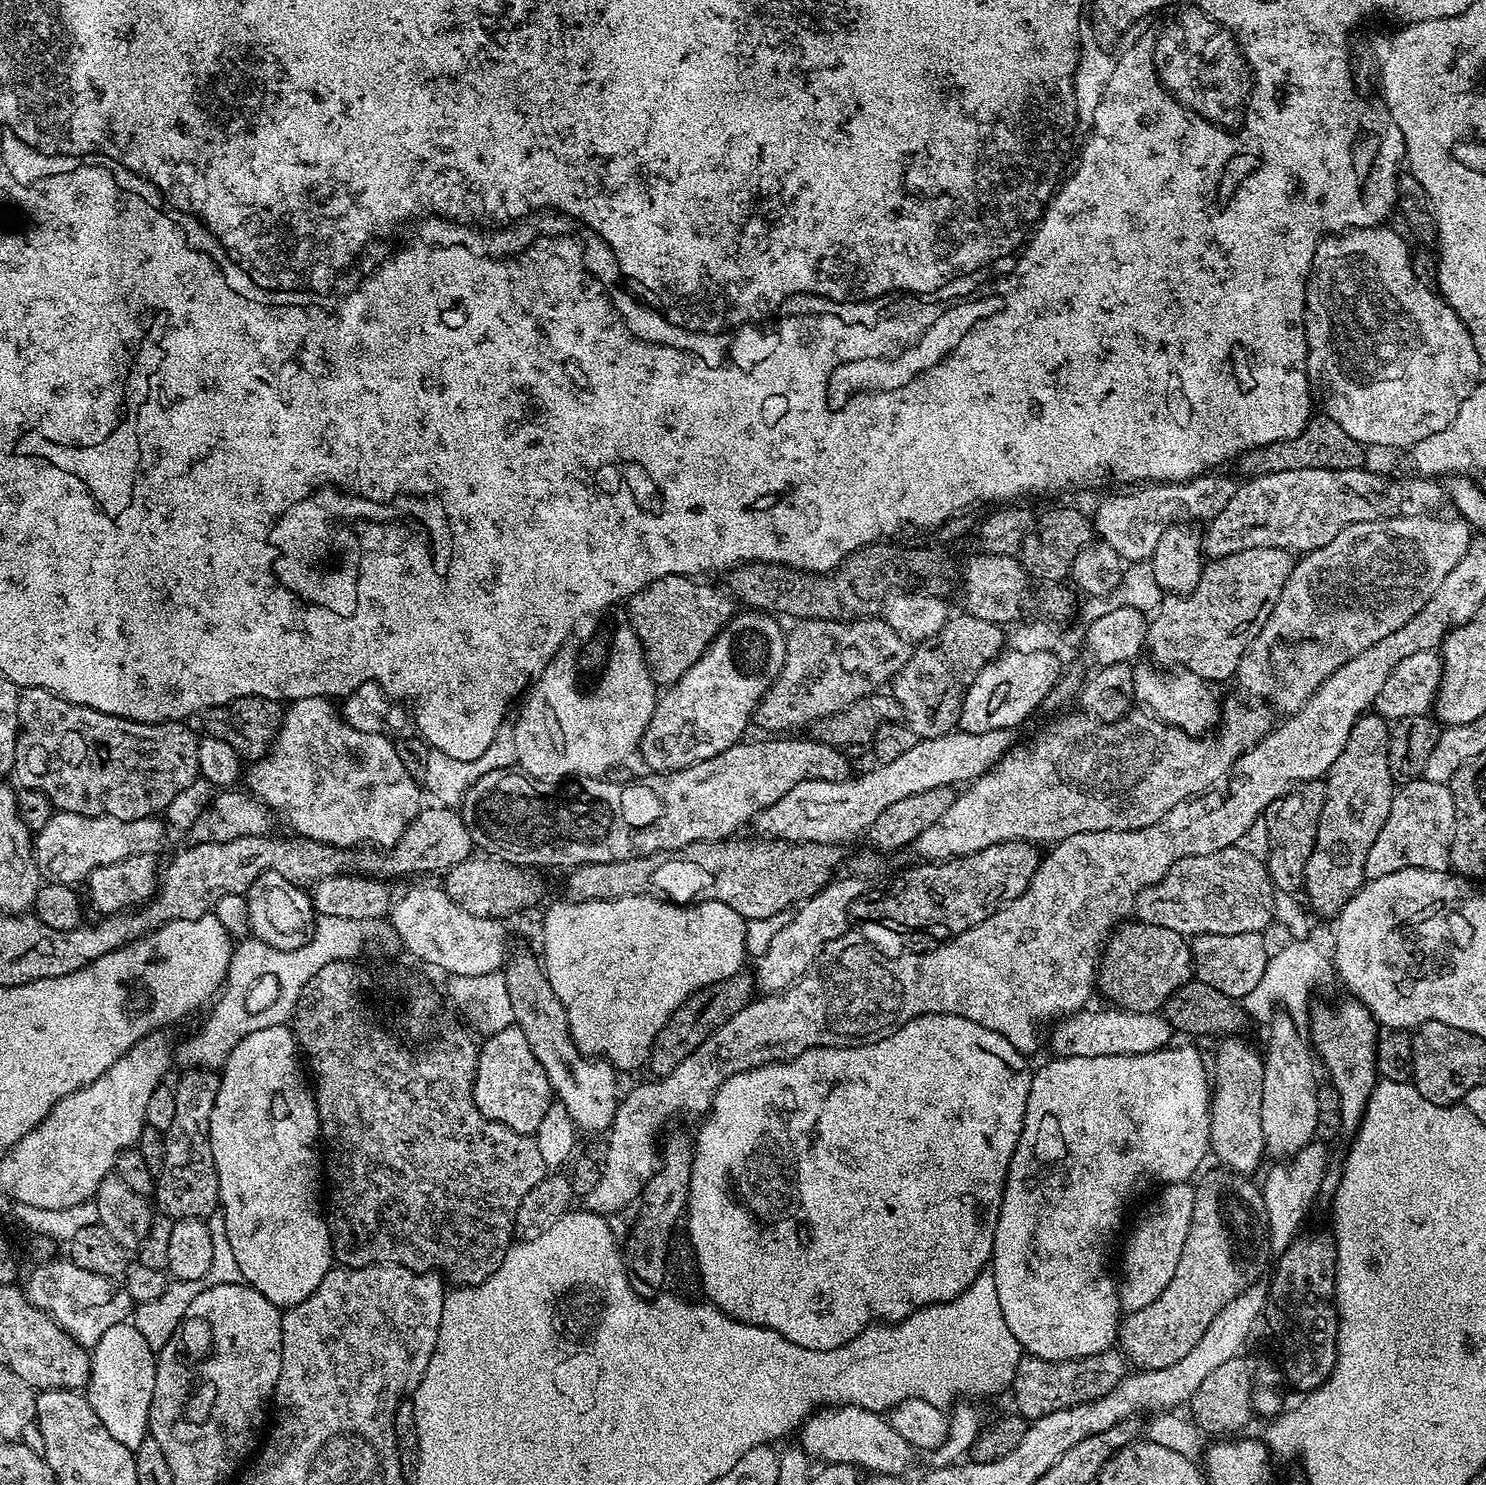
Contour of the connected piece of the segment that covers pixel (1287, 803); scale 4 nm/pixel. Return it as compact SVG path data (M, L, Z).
M1306 783L1302 784L1302 790L1298 790L1298 794L1292 792L1290 798L1290 792L1286 793L1282 799L1274 801L1264 811L1262 828L1264 824L1265 830L1268 831L1266 867L1273 885L1281 893L1295 893L1304 883L1306 862L1310 862L1310 854L1314 850L1320 807L1323 804L1323 791L1311 783Z

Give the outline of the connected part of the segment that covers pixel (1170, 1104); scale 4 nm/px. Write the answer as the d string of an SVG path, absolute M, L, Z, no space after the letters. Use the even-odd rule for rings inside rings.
M1190 1045L1181 1048L1167 1046L1152 1053L1134 1053L1131 1056L1112 1057L1059 1057L1050 1064L1035 1069L1032 1085L1028 1091L1026 1114L1018 1146L1010 1158L1010 1166L1004 1183L998 1222L994 1230L994 1246L990 1271L994 1286L998 1286L998 1306L1002 1306L1002 1318L1010 1326L1010 1334L1018 1338L1021 1349L1029 1356L1048 1360L1078 1360L1081 1356L1093 1356L1109 1351L1117 1343L1118 1329L1122 1324L1122 1309L1118 1295L1118 1284L1108 1277L1104 1265L1104 1247L1116 1236L1120 1228L1120 1215L1135 1194L1136 1188L1151 1180L1160 1180L1161 1185L1191 1181L1197 1175L1196 1167L1210 1152L1210 1068L1204 1065L1200 1052Z

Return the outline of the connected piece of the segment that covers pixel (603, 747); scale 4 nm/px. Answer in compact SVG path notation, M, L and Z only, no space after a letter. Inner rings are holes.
M639 654L633 664L612 664L612 668L604 664L599 676L603 678L604 685L606 686L604 688L604 696L600 696L600 692L587 692L584 690L584 693L582 690L583 687L578 686L578 684L568 684L568 680L556 680L556 668L552 668L552 672L548 672L548 676L540 673L534 684L540 689L540 696L544 696L544 700L548 700L548 704L552 704L552 708L556 708L556 716L560 716L560 724L564 724L564 748L568 748L568 760L564 760L564 764L552 764L552 772L562 772L566 778L579 778L581 776L595 776L600 778L607 774L612 768L623 765L625 761L627 761L624 759L626 759L631 752L633 755L633 753L639 749L640 740L644 737L646 726L650 722L650 718L656 709L658 685L656 681L652 679L652 674L648 670L648 661L644 659L643 655Z

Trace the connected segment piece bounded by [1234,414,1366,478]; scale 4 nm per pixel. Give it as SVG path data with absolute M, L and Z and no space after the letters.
M1316 414L1308 421L1308 425L1294 438L1286 438L1282 442L1270 442L1266 446L1251 448L1241 452L1234 461L1234 467L1241 472L1241 477L1265 476L1266 474L1282 474L1282 470L1330 470L1347 474L1365 467L1365 445L1359 444L1334 418Z

